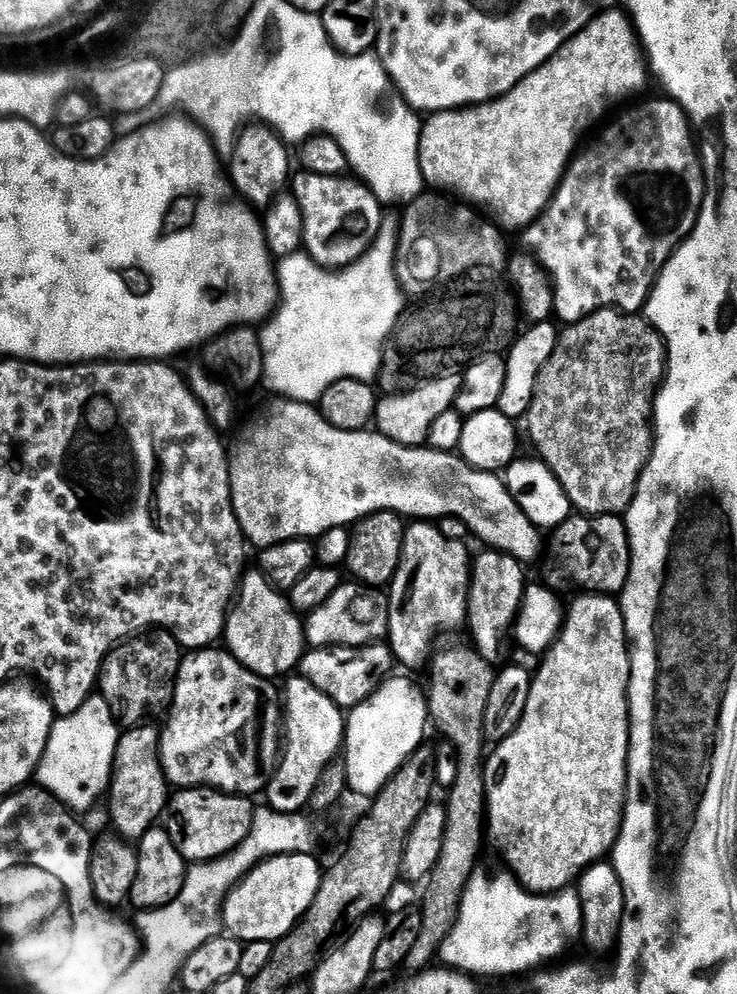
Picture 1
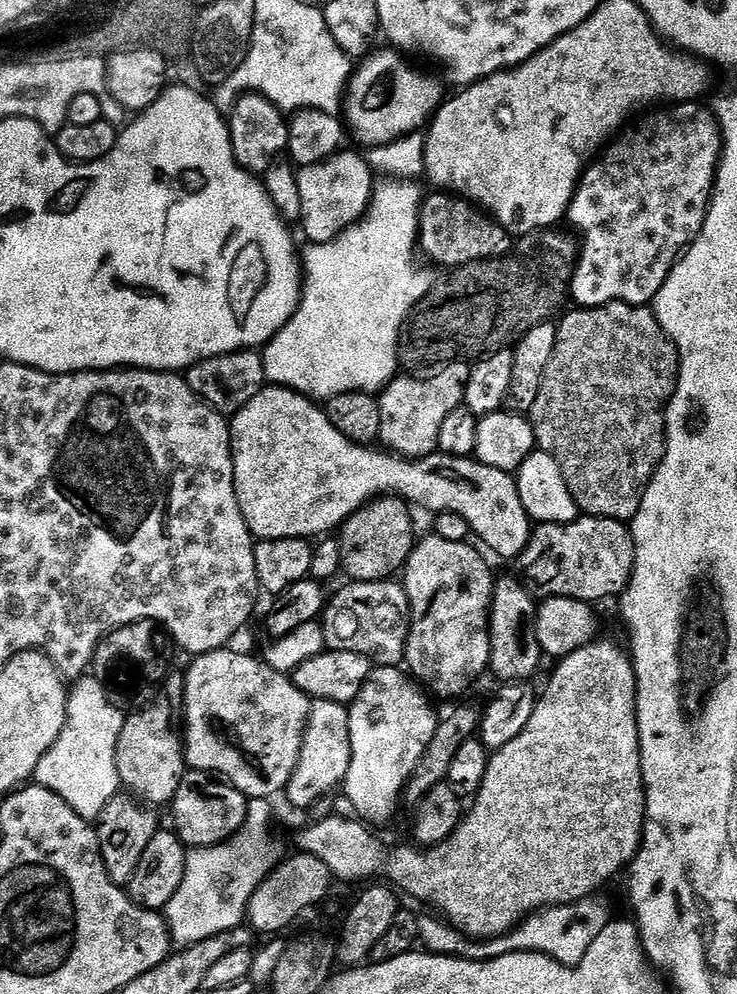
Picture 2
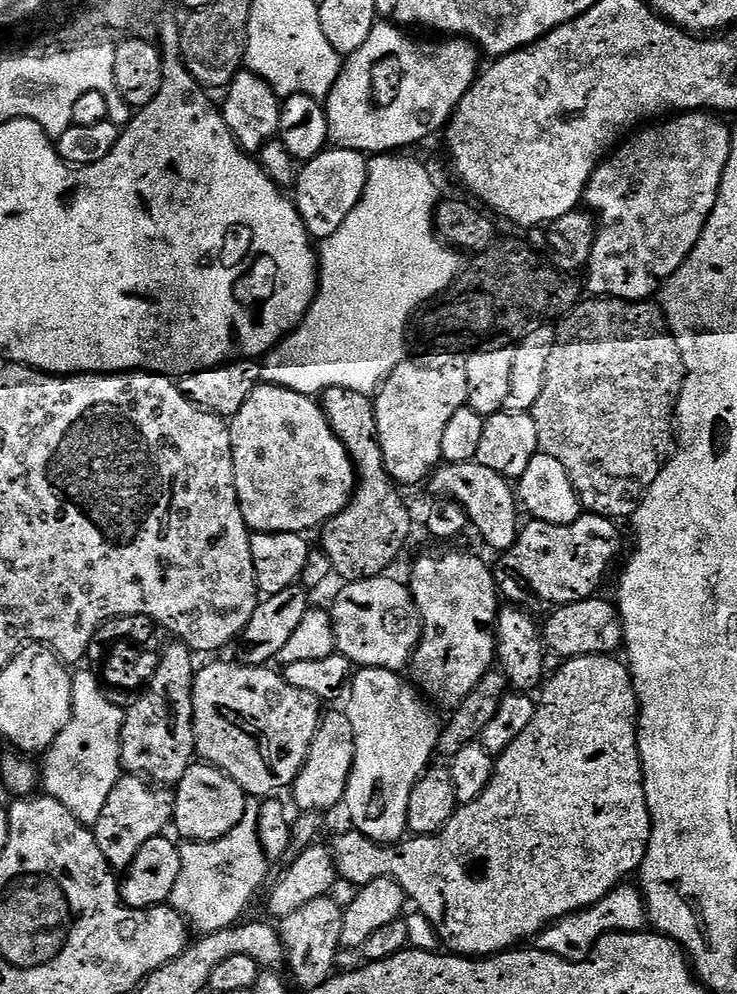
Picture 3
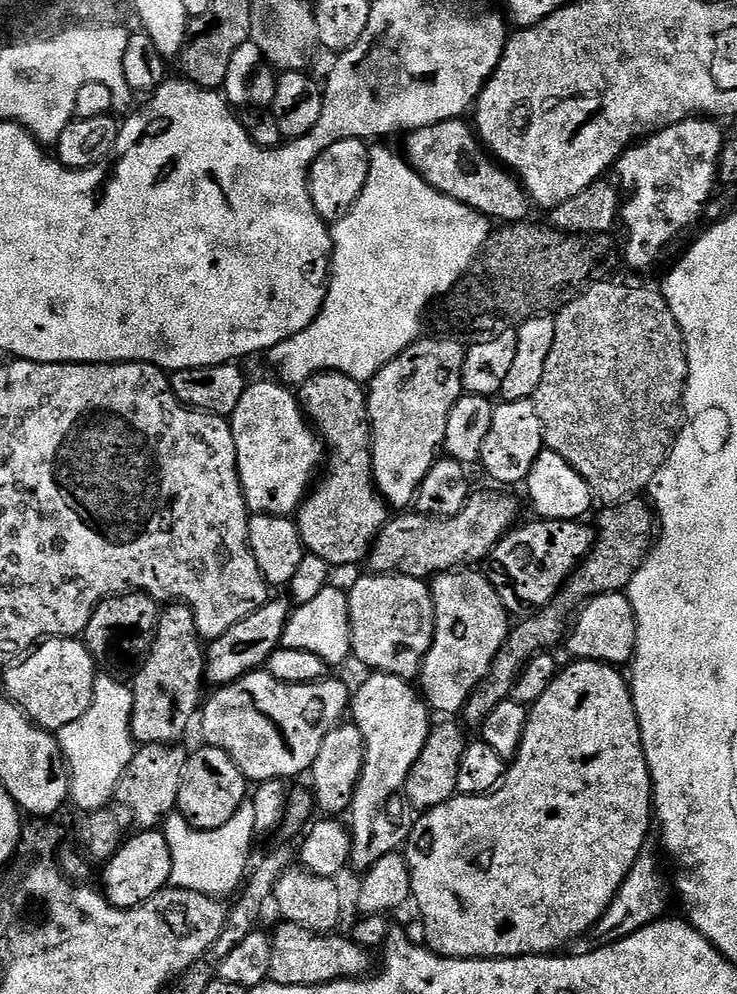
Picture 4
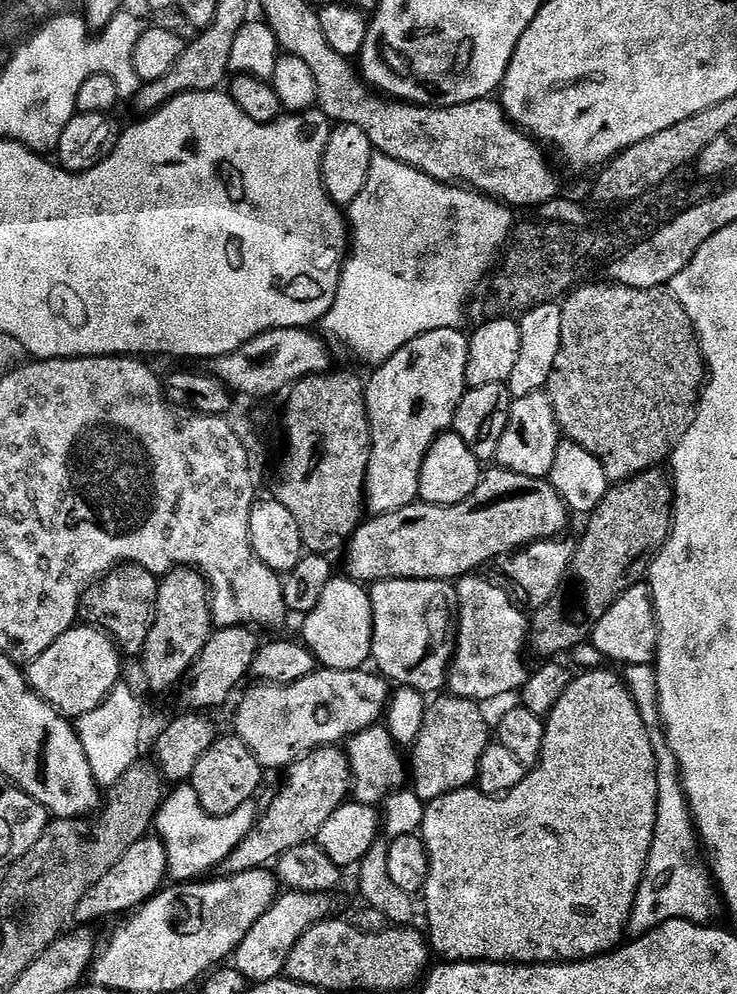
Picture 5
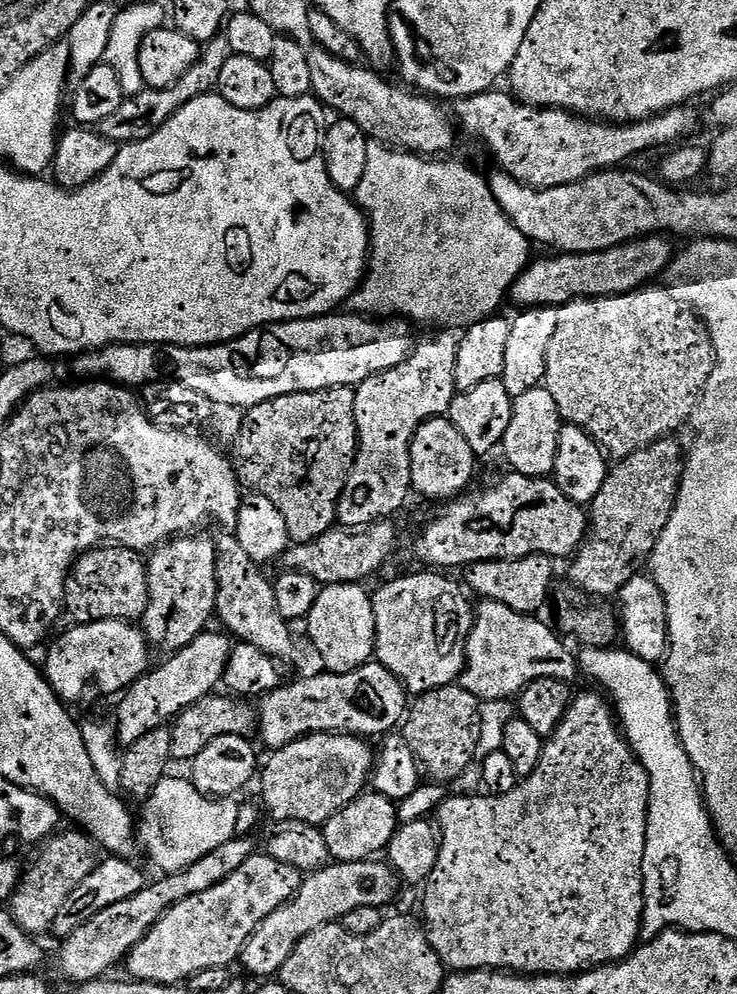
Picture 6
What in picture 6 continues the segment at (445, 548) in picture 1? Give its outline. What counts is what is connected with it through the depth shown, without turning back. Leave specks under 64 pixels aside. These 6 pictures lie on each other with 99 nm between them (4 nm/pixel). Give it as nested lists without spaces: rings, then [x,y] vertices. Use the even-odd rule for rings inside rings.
[[[483,601],[468,635],[468,655],[462,672],[462,686],[484,702],[504,702],[542,678],[571,681],[578,664],[568,648],[535,615],[515,612],[506,604]]]

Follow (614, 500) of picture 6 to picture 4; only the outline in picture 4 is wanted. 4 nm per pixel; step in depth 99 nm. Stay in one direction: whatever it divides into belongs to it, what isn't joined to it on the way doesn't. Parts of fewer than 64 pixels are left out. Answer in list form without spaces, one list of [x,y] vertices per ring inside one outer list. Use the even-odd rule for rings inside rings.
[[[625,502],[615,506],[605,507],[604,513],[600,516],[600,528],[598,527],[598,535],[595,544],[592,545],[591,552],[584,559],[584,563],[573,572],[564,587],[554,597],[551,602],[544,608],[539,609],[535,613],[533,620],[524,620],[520,625],[513,627],[508,633],[508,640],[502,646],[502,650],[496,655],[492,663],[492,669],[488,672],[488,678],[476,687],[472,692],[468,701],[464,704],[462,720],[465,725],[476,724],[483,725],[484,720],[490,714],[490,710],[494,710],[494,706],[499,706],[501,702],[506,702],[511,697],[516,680],[524,672],[525,666],[533,660],[541,650],[552,650],[555,644],[563,645],[566,637],[570,632],[570,616],[568,620],[568,612],[575,613],[584,607],[588,601],[593,600],[596,596],[605,596],[611,592],[624,592],[629,582],[634,578],[634,574],[638,574],[638,570],[644,564],[644,560],[648,557],[648,553],[654,547],[654,533],[658,528],[658,520],[654,515],[653,509],[647,503],[641,502]]]

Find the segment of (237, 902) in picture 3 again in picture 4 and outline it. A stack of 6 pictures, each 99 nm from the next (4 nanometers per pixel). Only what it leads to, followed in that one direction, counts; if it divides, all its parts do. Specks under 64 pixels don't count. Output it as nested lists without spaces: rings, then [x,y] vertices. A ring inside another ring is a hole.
[[[245,802],[236,811],[234,818],[226,822],[226,826],[218,826],[214,830],[193,828],[187,818],[172,814],[163,821],[162,831],[170,846],[171,887],[228,898],[232,891],[231,896],[245,883],[246,873],[250,868],[248,855],[252,852],[252,839],[257,839],[258,836],[251,802]]]

